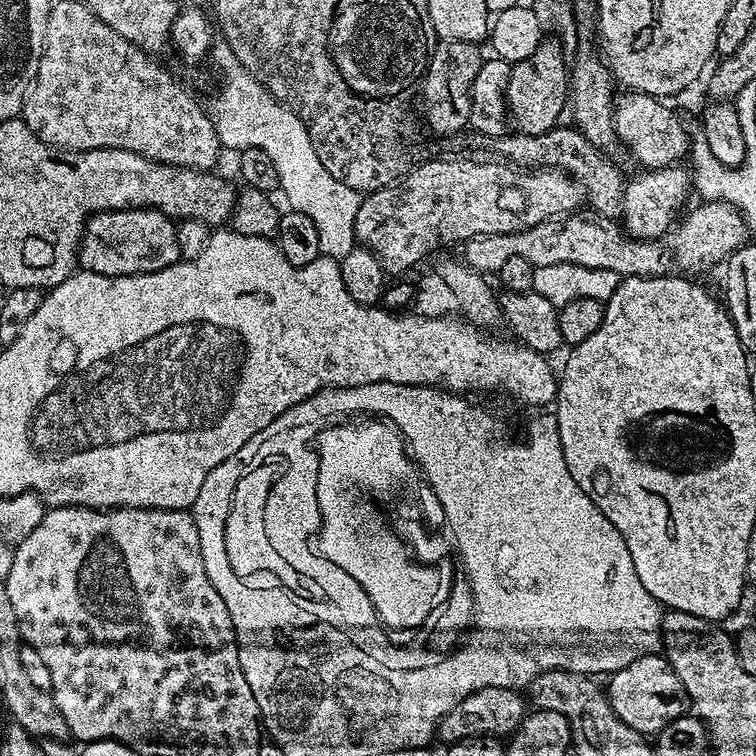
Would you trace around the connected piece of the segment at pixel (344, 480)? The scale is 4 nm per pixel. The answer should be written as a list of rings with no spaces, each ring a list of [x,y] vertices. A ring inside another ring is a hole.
[[[368,424],[362,429],[344,428],[329,432],[322,445],[315,449],[314,467],[318,470],[322,506],[322,548],[319,553],[344,570],[352,579],[352,584],[364,591],[361,593],[371,602],[379,623],[385,629],[420,628],[424,623],[428,624],[437,607],[436,599],[440,600],[442,594],[449,591],[450,576],[431,568],[436,567],[431,563],[412,564],[408,557],[408,544],[400,540],[398,535],[388,532],[381,524],[380,516],[376,516],[376,508],[372,508],[372,504],[367,504],[367,500],[364,500],[364,492],[380,488],[380,480],[384,480],[380,472],[388,472],[388,468],[408,468],[392,424]]]

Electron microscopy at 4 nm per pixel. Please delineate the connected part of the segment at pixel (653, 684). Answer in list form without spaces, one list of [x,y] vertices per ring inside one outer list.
[[[663,654],[638,658],[638,662],[630,662],[630,666],[611,673],[607,680],[608,705],[614,714],[618,714],[618,718],[622,718],[630,730],[638,730],[646,738],[655,737],[662,726],[689,711],[688,695],[678,674],[674,674],[667,656]]]

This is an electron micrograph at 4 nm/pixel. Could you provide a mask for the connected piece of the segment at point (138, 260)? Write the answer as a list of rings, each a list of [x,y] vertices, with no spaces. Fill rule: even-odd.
[[[123,208],[117,212],[95,212],[84,225],[84,236],[80,240],[79,267],[85,272],[107,276],[137,276],[169,268],[180,260],[176,226],[177,221],[162,214],[157,208]]]

